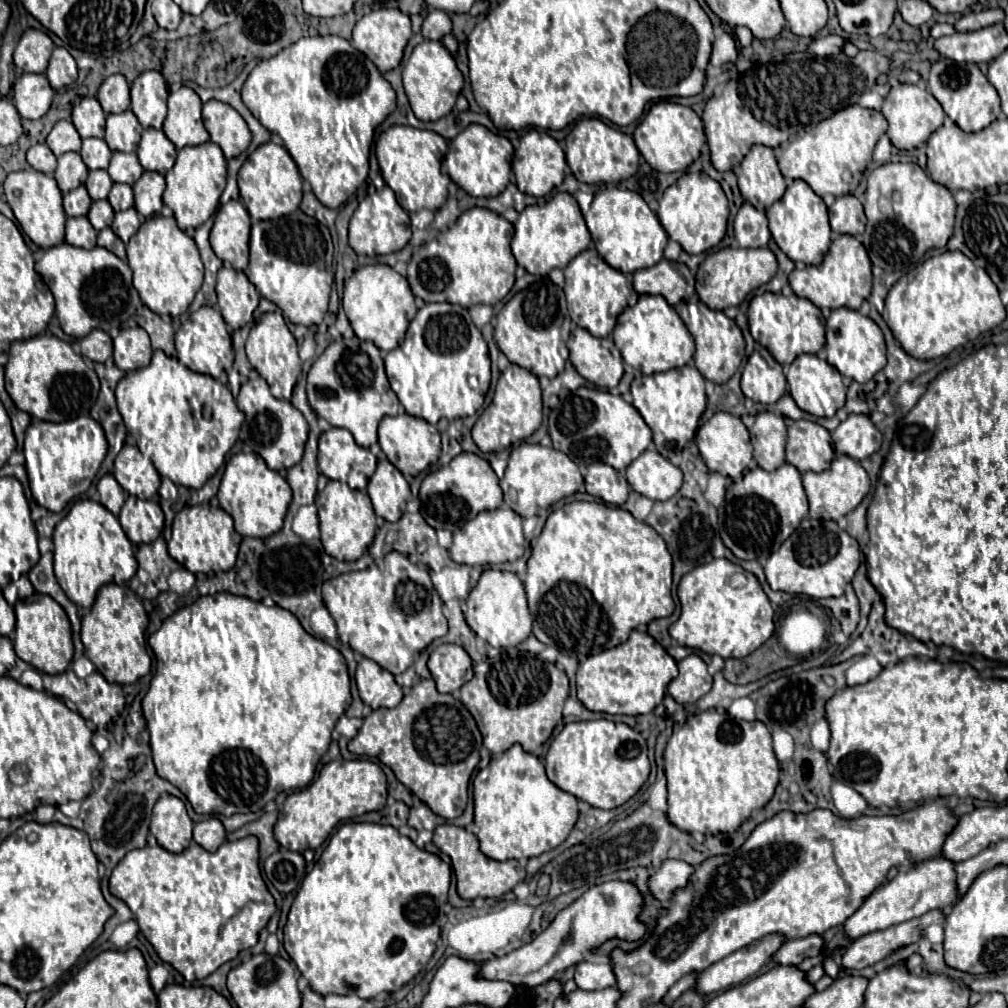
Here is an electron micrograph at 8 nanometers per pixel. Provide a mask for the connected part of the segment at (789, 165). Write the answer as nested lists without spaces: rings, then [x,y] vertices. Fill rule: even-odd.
[[[848,106],[844,110],[838,110],[832,118],[820,122],[806,136],[796,138],[788,144],[788,148],[778,158],[780,172],[784,178],[804,180],[818,196],[852,194],[872,158],[872,150],[878,138],[886,132],[886,128],[886,118],[876,110],[860,106]]]

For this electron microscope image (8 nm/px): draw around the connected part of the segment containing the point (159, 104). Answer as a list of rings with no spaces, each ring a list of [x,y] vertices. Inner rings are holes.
[[[144,72],[130,86],[132,112],[144,128],[162,130],[166,118],[166,98],[168,86],[160,72]]]

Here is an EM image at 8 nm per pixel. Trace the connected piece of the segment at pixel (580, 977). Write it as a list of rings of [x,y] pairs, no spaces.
[[[580,962],[576,966],[574,980],[580,990],[604,990],[604,988],[616,984],[616,974],[610,964]]]

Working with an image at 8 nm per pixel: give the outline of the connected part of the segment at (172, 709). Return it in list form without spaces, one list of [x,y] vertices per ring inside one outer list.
[[[228,592],[200,596],[194,604],[174,612],[170,618],[162,622],[160,630],[156,630],[148,638],[148,644],[156,656],[156,672],[146,696],[142,698],[142,712],[150,732],[150,748],[152,748],[152,756],[156,764],[156,774],[168,780],[170,784],[174,784],[188,798],[196,814],[232,816],[232,814],[262,812],[266,802],[274,800],[280,792],[292,790],[292,788],[304,788],[310,784],[320,758],[326,754],[330,746],[330,736],[338,718],[346,712],[346,708],[352,702],[348,666],[344,656],[336,648],[332,648],[328,642],[320,638],[310,636],[292,612],[280,606],[270,608],[270,606],[264,606],[262,602],[254,602],[246,596],[234,596]]]

